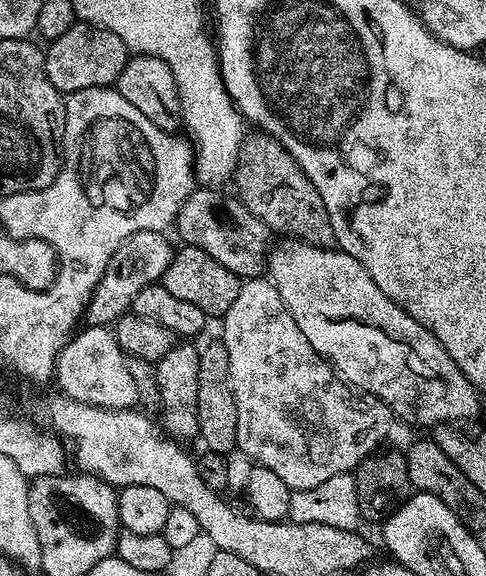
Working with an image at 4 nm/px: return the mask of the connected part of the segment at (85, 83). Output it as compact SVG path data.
M84 22L73 24L67 34L59 34L59 38L55 38L44 49L44 53L47 78L51 78L51 86L55 86L55 90L62 94L116 85L131 55L119 34L111 34L111 30L103 30Z

